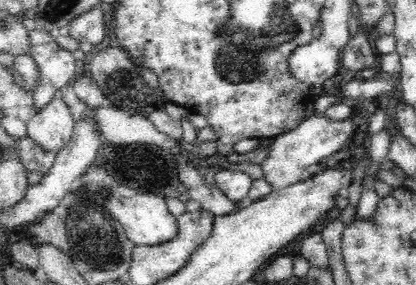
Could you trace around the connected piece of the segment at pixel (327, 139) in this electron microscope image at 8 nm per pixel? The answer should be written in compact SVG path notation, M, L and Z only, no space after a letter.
M314 112L307 119L291 131L275 136L275 141L269 149L267 159L261 163L263 178L273 186L273 189L290 186L304 179L305 169L313 163L324 162L326 157L339 151L348 141L358 113L353 113L352 117L345 121L331 121L324 114Z

